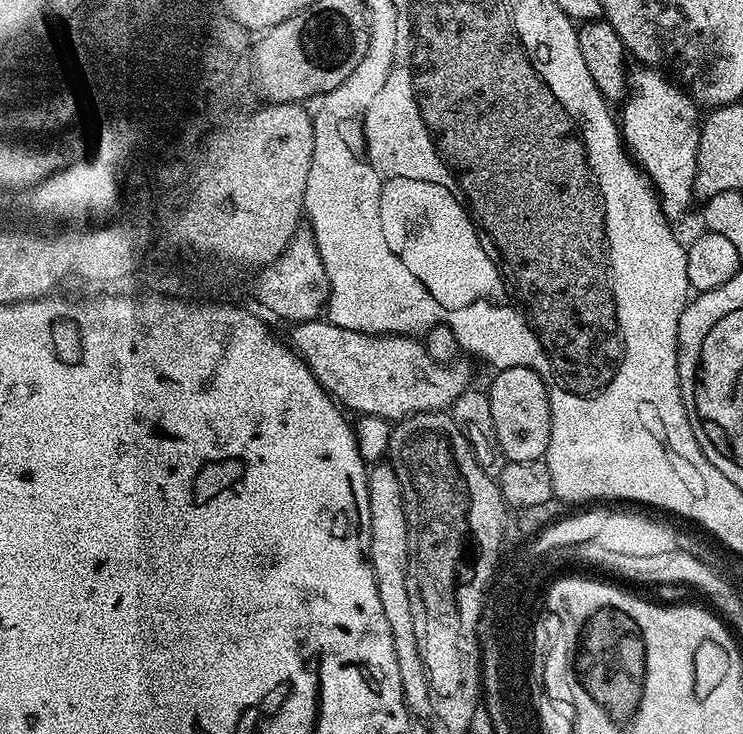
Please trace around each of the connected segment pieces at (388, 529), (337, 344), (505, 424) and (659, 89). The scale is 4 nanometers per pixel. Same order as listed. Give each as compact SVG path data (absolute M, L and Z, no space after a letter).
M380 462L369 471L368 497L370 498L370 562L374 570L374 582L378 586L378 598L382 602L382 614L390 625L390 638L394 638L394 658L398 658L398 674L402 678L404 701L413 717L432 716L432 695L428 685L426 666L418 650L418 637L414 635L414 617L410 611L410 594L406 591L406 574L410 558L410 530L408 511L404 509L404 491L395 467Z
M326 318L301 320L291 328L292 351L304 361L329 396L345 409L357 408L360 414L395 422L414 412L448 410L469 387L466 369L434 362L423 343L410 336L381 338L346 330Z
M522 366L502 368L495 375L486 391L490 398L490 414L494 418L494 434L498 434L498 446L502 446L505 461L544 460L548 455L554 417L542 378L534 374L534 370Z
M640 66L637 69L637 72L633 76L631 73L630 76L631 83L632 80L636 83L636 89L632 93L631 91L627 93L628 101L626 101L627 96L623 101L624 109L618 112L618 128L622 133L625 149L638 165L639 171L650 181L658 197L659 211L672 221L686 215L688 207L692 204L692 192L694 193L696 188L696 156L700 146L702 112L687 91L673 83L663 71L655 70L650 66Z

